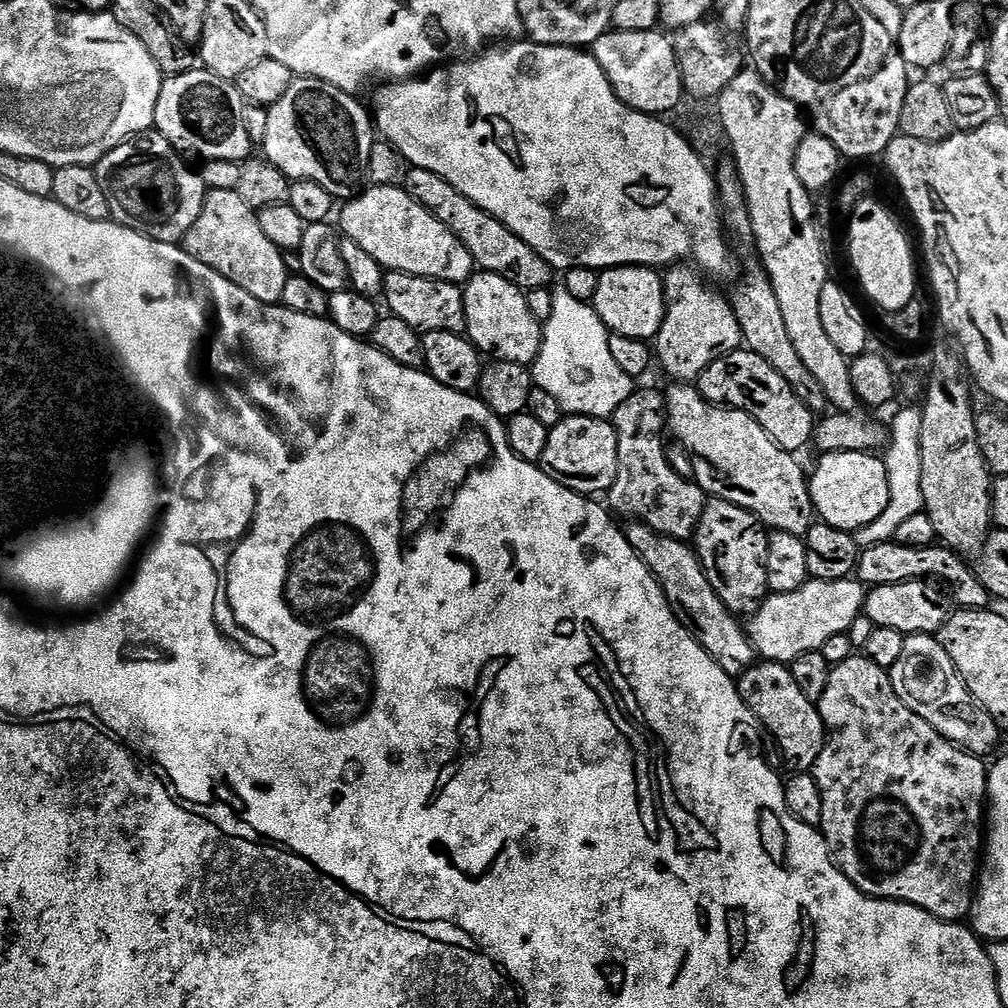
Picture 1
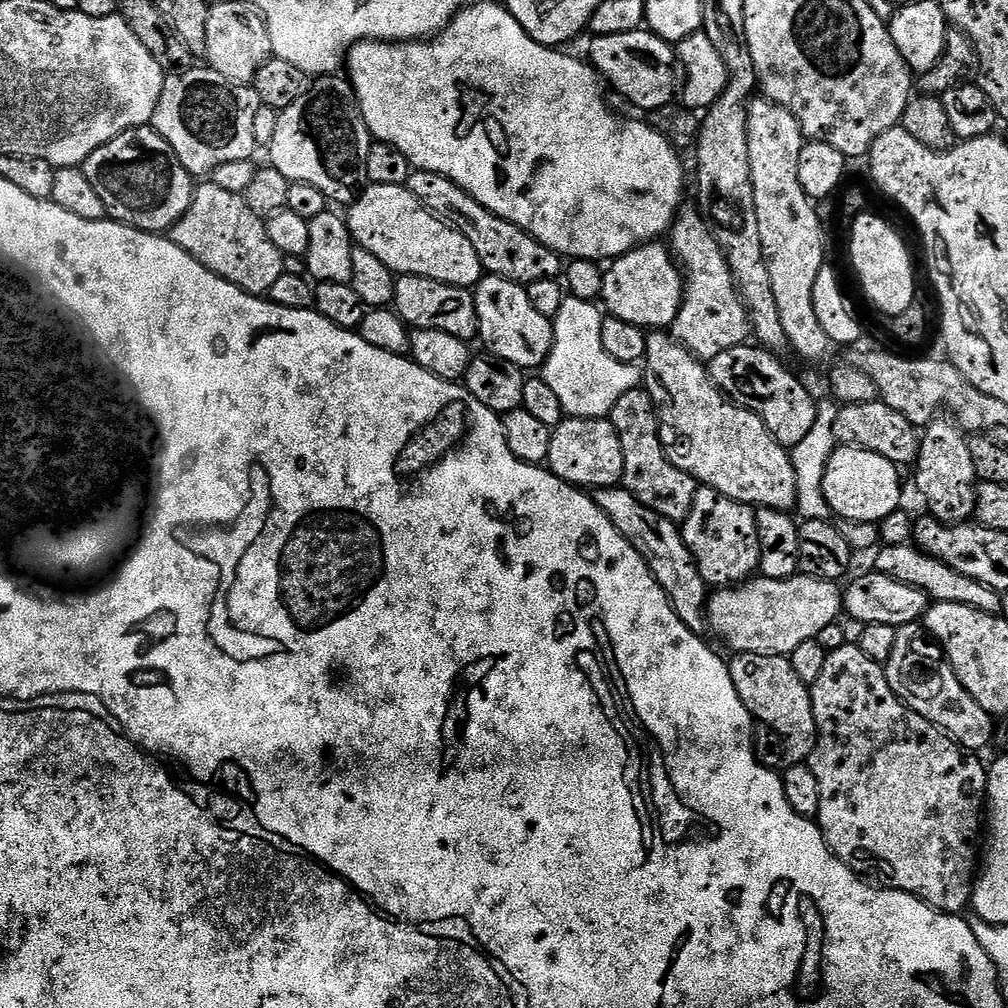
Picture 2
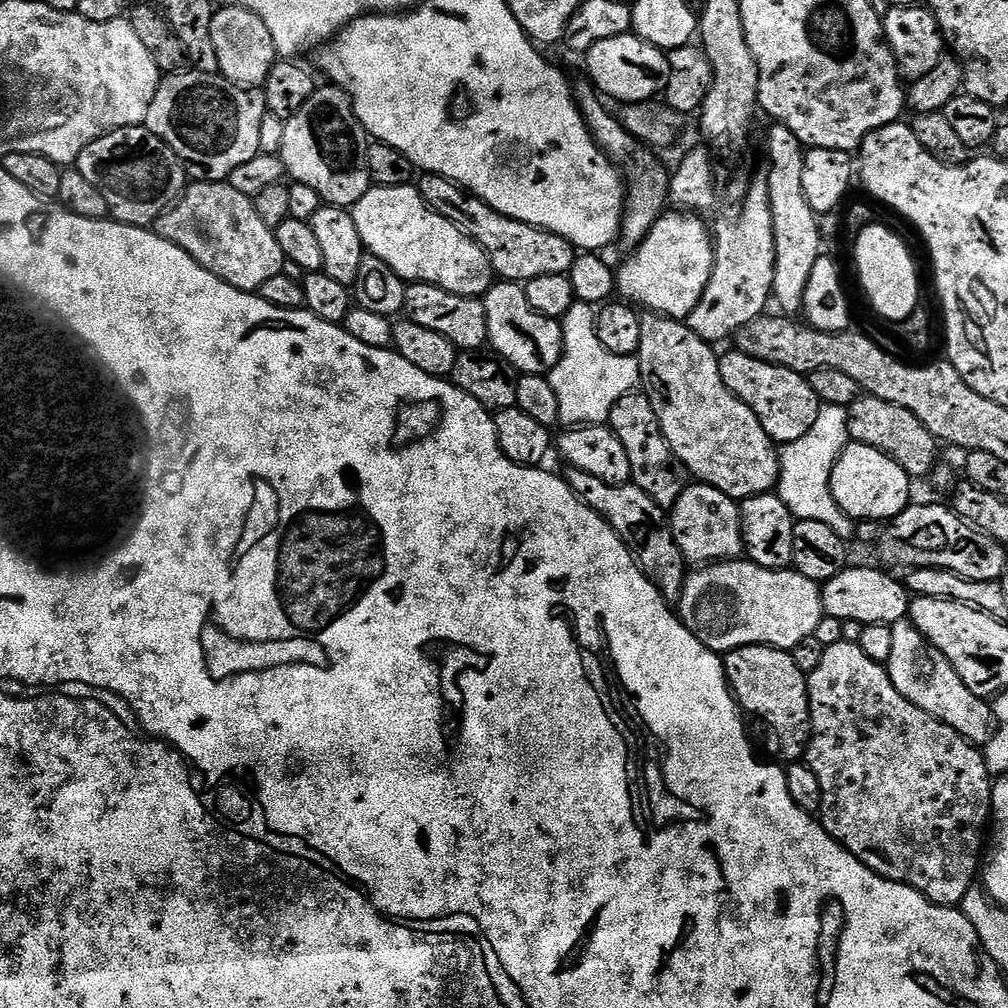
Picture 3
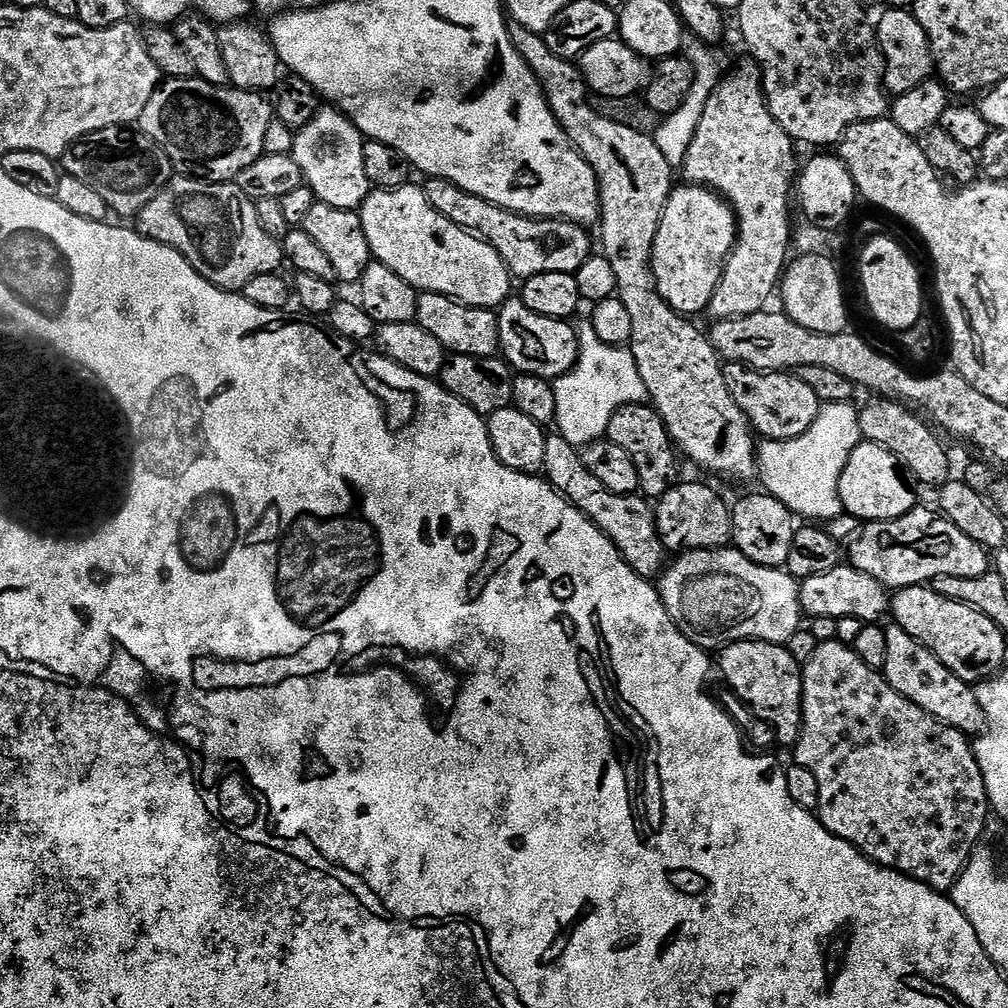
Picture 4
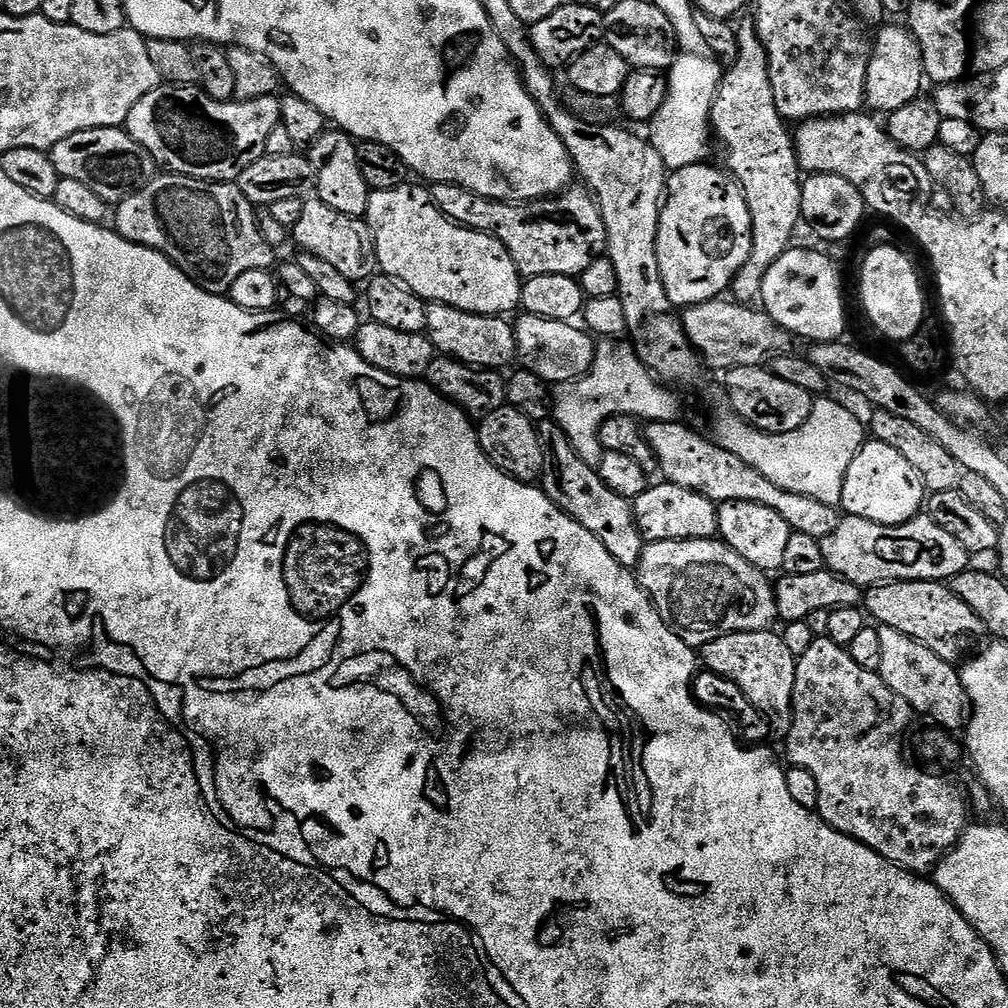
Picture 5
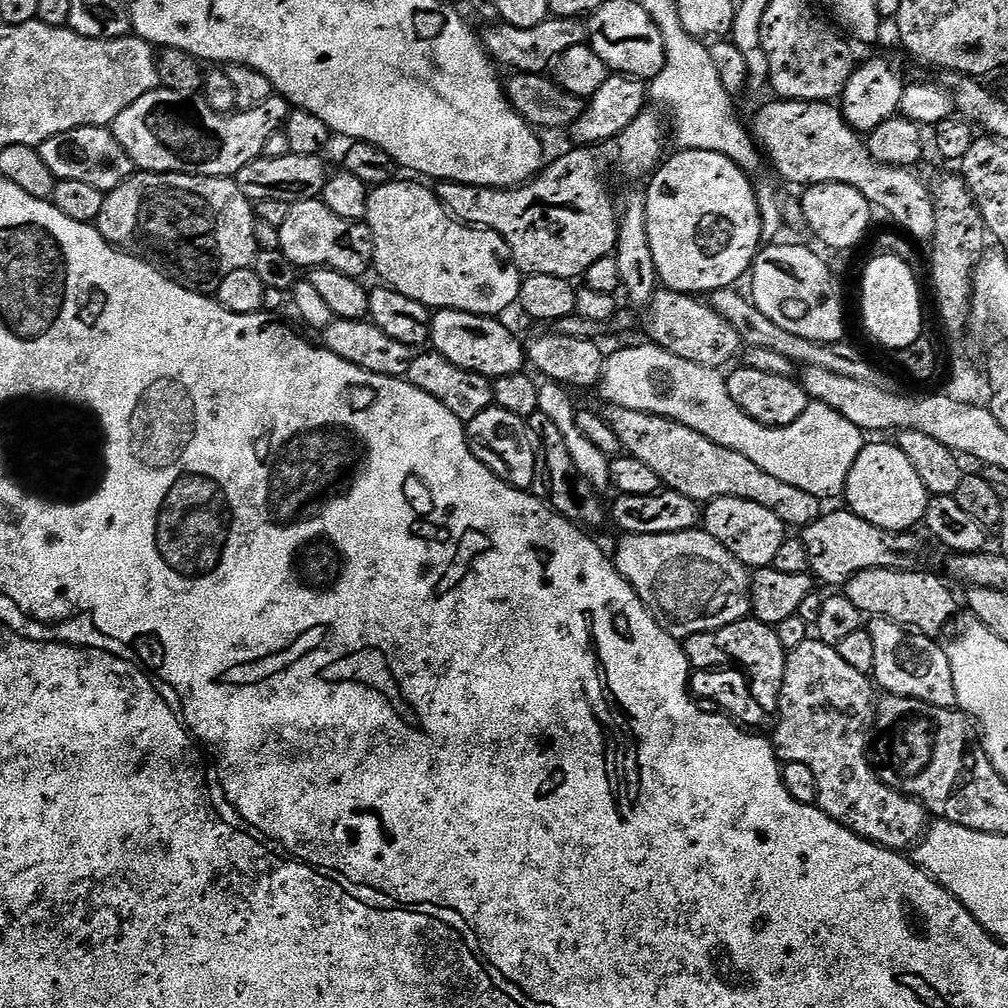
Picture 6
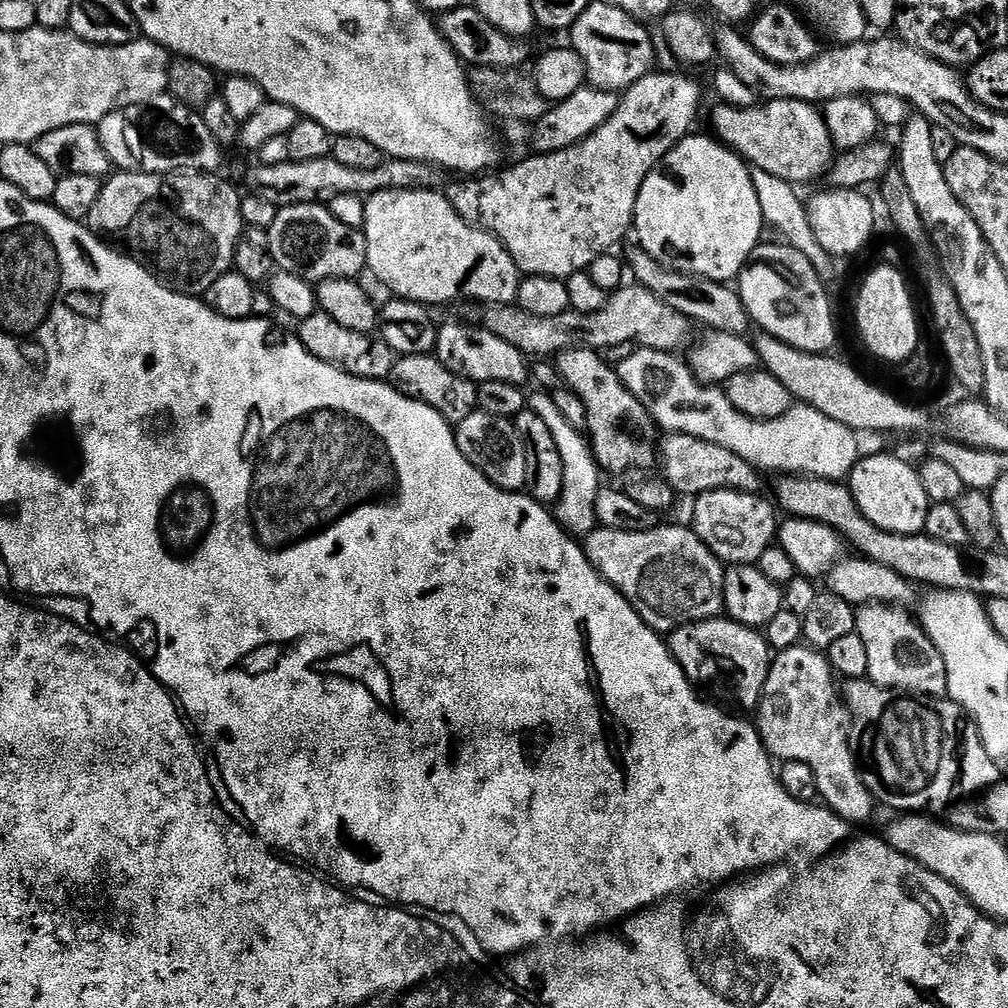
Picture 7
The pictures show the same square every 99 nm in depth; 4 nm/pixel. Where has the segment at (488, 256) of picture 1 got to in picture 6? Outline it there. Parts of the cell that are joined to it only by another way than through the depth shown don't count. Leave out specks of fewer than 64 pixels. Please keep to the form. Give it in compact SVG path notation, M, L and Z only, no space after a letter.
M576 146L571 149L565 156L560 156L556 161L549 163L540 169L535 176L526 184L521 184L519 188L479 188L473 184L455 184L449 180L437 183L434 191L440 205L448 211L448 215L454 220L459 220L461 224L475 226L478 228L488 228L492 232L497 232L499 236L506 242L506 246L512 251L512 262L520 269L524 276L533 276L534 274L554 274L554 278L562 278L563 280L575 281L577 278L583 277L584 271L590 266L594 266L594 262L598 262L598 258L606 258L613 255L616 251L616 234L618 231L618 208L612 205L612 196L608 193L608 184L604 181L604 172L600 169L600 160L595 156L593 149L588 146Z

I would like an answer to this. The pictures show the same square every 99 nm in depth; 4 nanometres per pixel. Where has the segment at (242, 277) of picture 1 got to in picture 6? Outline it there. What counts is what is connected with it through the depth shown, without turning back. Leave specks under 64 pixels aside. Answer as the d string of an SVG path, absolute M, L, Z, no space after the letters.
M137 171L126 182L122 182L122 186L105 195L102 214L98 214L94 227L107 244L147 264L153 264L159 272L191 292L215 293L226 274L253 267L257 263L258 221L253 201L248 200L242 190L238 190L235 179L223 176Z

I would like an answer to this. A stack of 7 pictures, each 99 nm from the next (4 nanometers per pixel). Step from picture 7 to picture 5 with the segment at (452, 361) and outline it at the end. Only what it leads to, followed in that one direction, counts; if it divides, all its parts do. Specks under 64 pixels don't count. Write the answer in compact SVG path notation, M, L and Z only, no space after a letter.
M429 303L426 307L426 335L432 341L433 349L439 355L448 356L451 360L460 360L474 368L489 370L504 370L511 360L517 359L516 329L511 323L507 324L504 316L483 316L477 312L463 312L449 304Z

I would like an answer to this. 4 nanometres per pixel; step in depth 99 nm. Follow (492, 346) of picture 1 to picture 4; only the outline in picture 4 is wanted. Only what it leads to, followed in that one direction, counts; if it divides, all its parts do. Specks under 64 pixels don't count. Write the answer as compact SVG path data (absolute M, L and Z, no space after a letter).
M519 298L505 300L498 309L498 315L500 352L517 373L555 381L557 376L565 376L576 365L576 355L580 353L580 337L577 329L571 328L573 325L569 321L542 318L542 314L526 310Z

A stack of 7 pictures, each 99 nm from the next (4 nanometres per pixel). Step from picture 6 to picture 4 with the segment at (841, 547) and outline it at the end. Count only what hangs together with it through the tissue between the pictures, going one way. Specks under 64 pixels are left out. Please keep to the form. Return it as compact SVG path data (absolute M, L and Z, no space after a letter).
M923 506L911 508L893 520L873 520L863 525L862 531L851 541L852 549L847 549L846 556L850 559L851 567L864 575L869 575L883 584L885 589L899 590L915 584L927 585L929 582L949 576L950 578L978 578L986 576L990 571L990 552L972 538L966 538L962 530L944 519L943 516L932 512Z

